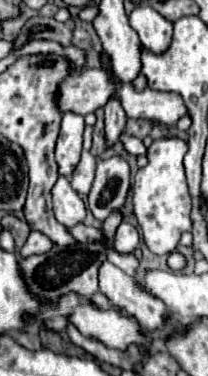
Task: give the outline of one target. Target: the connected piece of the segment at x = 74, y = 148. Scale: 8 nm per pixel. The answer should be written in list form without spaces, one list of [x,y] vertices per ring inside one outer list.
[[[64,112],[60,136],[56,142],[56,162],[60,166],[62,176],[70,176],[74,166],[80,160],[84,126],[86,126],[84,116],[74,114],[74,112]]]

